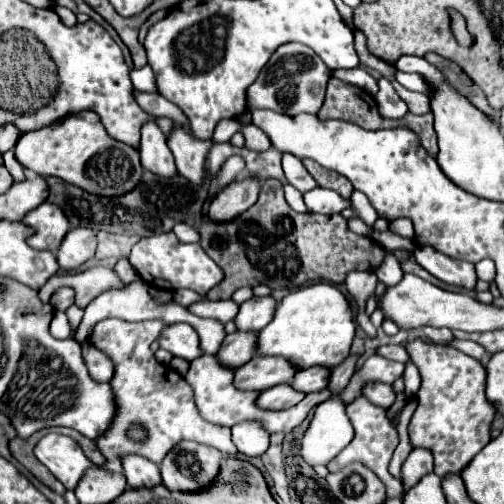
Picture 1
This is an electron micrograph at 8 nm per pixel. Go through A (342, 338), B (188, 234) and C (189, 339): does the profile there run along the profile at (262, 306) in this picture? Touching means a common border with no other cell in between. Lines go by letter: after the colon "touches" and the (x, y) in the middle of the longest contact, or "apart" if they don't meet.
A: touches (273, 317)
B: apart
C: apart

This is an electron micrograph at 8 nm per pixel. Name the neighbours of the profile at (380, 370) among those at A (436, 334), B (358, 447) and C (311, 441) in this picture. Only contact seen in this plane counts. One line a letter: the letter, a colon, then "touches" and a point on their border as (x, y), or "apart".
A: apart
B: touches (354, 401)
C: touches (340, 399)

